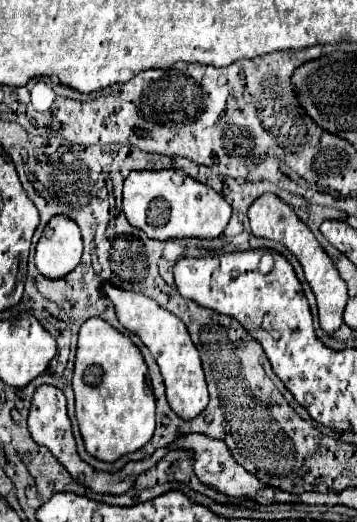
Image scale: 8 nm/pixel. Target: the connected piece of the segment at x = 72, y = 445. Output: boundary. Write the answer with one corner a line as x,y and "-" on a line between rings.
40,385
32,397
32,407
30,407
30,433
32,439
38,445
44,445
50,449
50,453
56,457
56,461
72,475
72,479
76,479
78,483
86,485
88,489
96,491
96,493
110,493
110,495
120,495
126,493
128,489
122,489
122,471
116,473
104,473
104,471
96,471
92,469
88,463
84,463
78,453
76,453
76,441
70,429
70,419
66,413
66,397
60,389
52,387
52,385

